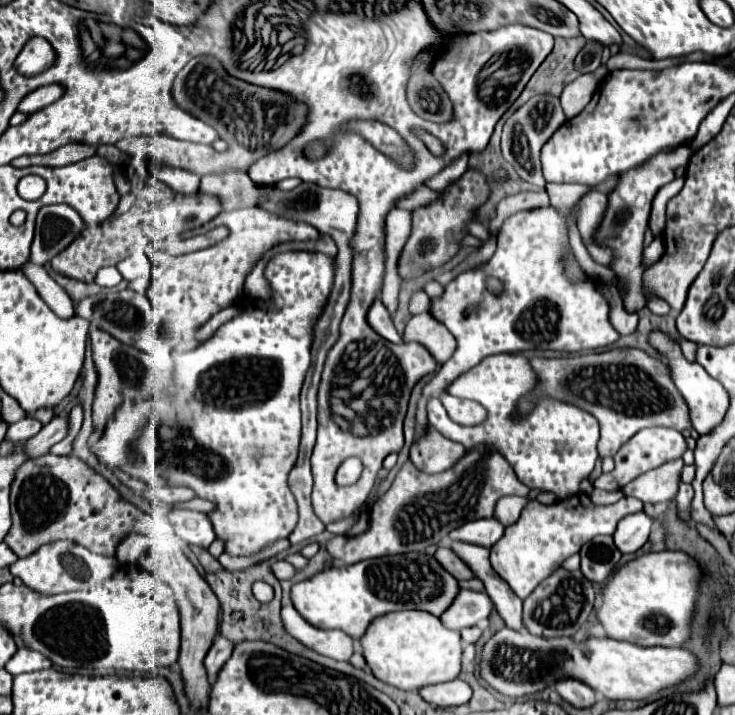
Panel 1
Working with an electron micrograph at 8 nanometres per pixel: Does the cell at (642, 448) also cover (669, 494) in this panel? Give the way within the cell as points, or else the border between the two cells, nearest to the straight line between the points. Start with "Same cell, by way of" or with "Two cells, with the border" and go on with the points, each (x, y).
Two cells, with the border (622, 490), (627, 484), (635, 480), (637, 476), (646, 474), (649, 470), (659, 468), (665, 462), (682, 458)

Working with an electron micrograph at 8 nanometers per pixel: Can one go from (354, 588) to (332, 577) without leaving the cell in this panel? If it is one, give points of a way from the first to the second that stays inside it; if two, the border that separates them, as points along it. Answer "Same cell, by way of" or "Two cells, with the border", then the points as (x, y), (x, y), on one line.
Same cell, by way of (343, 583)

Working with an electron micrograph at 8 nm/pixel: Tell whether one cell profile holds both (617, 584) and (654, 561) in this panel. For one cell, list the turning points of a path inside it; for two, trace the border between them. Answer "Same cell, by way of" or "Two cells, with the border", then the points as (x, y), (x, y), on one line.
Same cell, by way of (635, 565)

